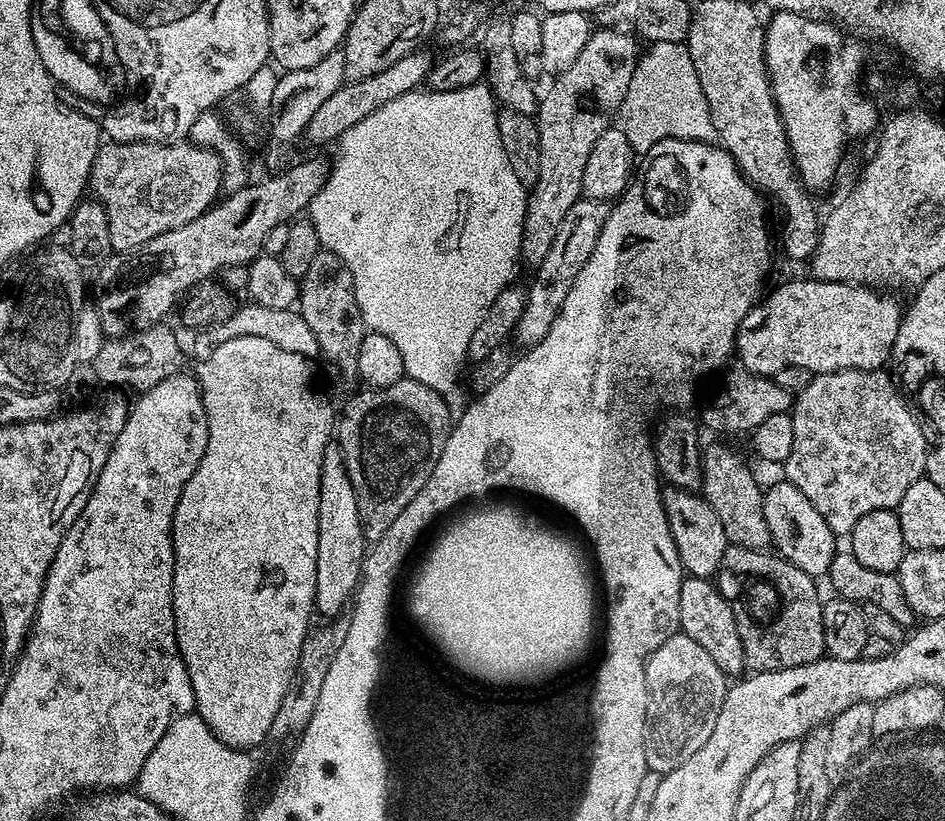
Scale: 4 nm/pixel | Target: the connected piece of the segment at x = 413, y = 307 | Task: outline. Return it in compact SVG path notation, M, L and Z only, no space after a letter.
M477 82L465 88L455 88L445 92L435 90L417 90L402 94L402 98L394 98L394 102L386 102L374 114L362 118L358 126L346 130L338 141L340 157L331 165L322 190L307 206L306 216L311 220L314 230L318 230L318 238L323 251L338 254L342 262L350 270L354 278L354 294L358 302L358 310L362 310L364 327L369 332L386 334L394 346L398 346L398 354L402 354L402 366L407 379L422 382L422 386L430 386L439 396L453 398L460 392L460 375L466 372L468 347L470 338L474 338L474 330L486 318L494 298L498 298L501 290L513 283L512 275L516 272L516 264L521 263L520 247L522 246L522 230L526 218L529 189L524 188L513 167L506 149L499 137L498 101L492 95L487 83Z

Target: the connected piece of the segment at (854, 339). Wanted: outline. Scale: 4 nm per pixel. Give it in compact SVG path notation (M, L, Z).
M815 278L808 280L792 280L781 288L776 288L772 293L769 291L753 308L742 318L742 322L736 331L735 355L740 355L739 363L746 370L750 370L759 376L775 377L778 370L786 370L786 366L806 366L813 374L822 372L841 372L842 370L870 370L875 372L885 367L884 363L892 360L892 347L894 340L898 338L898 328L902 317L902 304L895 300L895 295L885 294L875 288L869 288L862 284L843 284L842 282L826 282Z

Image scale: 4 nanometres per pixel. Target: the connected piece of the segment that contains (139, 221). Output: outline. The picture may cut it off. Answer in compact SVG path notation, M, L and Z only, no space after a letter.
M191 142L115 143L101 143L90 177L91 195L105 210L113 252L129 252L140 248L150 242L150 238L158 238L158 234L166 234L170 230L178 230L178 226L186 226L186 222L194 222L194 218L198 218L217 203L221 195L220 183L224 180L224 172L226 173L225 165L217 152L199 148Z

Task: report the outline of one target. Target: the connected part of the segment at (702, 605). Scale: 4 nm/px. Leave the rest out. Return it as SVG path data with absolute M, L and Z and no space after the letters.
M688 576L684 579L678 594L678 618L679 631L694 638L694 642L698 642L698 646L702 646L702 650L706 650L706 654L710 654L710 658L718 662L718 666L725 674L736 678L745 671L742 638L738 638L738 626L734 622L732 605L711 579L703 580L697 576Z

